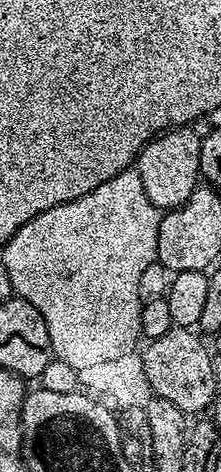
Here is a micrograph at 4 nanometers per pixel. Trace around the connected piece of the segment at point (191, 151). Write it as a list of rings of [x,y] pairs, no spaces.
[[[172,127],[147,142],[147,146],[139,152],[137,168],[145,187],[145,195],[149,195],[149,203],[153,203],[161,211],[181,207],[200,184],[200,134],[193,130],[191,127]]]

